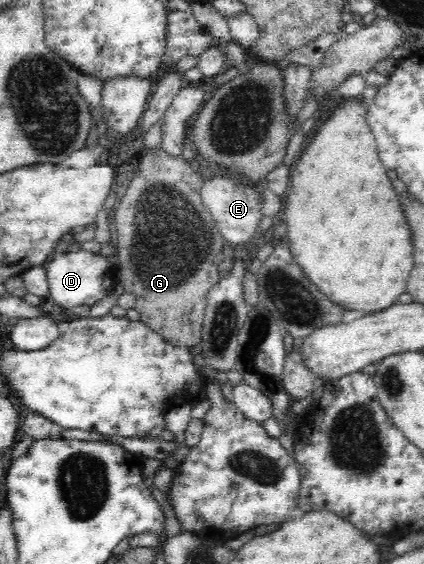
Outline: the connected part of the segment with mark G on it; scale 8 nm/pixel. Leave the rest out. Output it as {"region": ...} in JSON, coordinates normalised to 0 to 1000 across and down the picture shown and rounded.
{"region":[[[351,266],[351,275],[337,278],[333,285],[333,310],[318,314],[318,321],[304,328],[285,363],[281,363],[274,374],[271,388],[267,392],[269,408],[276,411],[276,429],[281,436],[278,449],[278,470],[281,486],[274,493],[274,500],[283,500],[290,507],[292,516],[314,520],[318,523],[316,546],[333,557],[333,571],[347,574],[361,587],[375,590],[384,598],[384,605],[396,612],[408,612],[413,615],[450,617],[458,619],[460,612],[469,612],[472,598],[476,596],[476,576],[479,560],[483,555],[488,541],[488,521],[505,511],[507,502],[517,498],[517,484],[512,470],[531,459],[526,449],[521,449],[521,434],[528,434],[528,422],[521,413],[512,408],[507,394],[502,394],[498,379],[488,374],[486,367],[474,360],[474,349],[469,348],[474,326],[483,317],[474,317],[465,310],[465,303],[455,303],[458,282],[450,282],[450,275],[439,278],[403,277],[384,268],[366,268],[356,271]]]}

